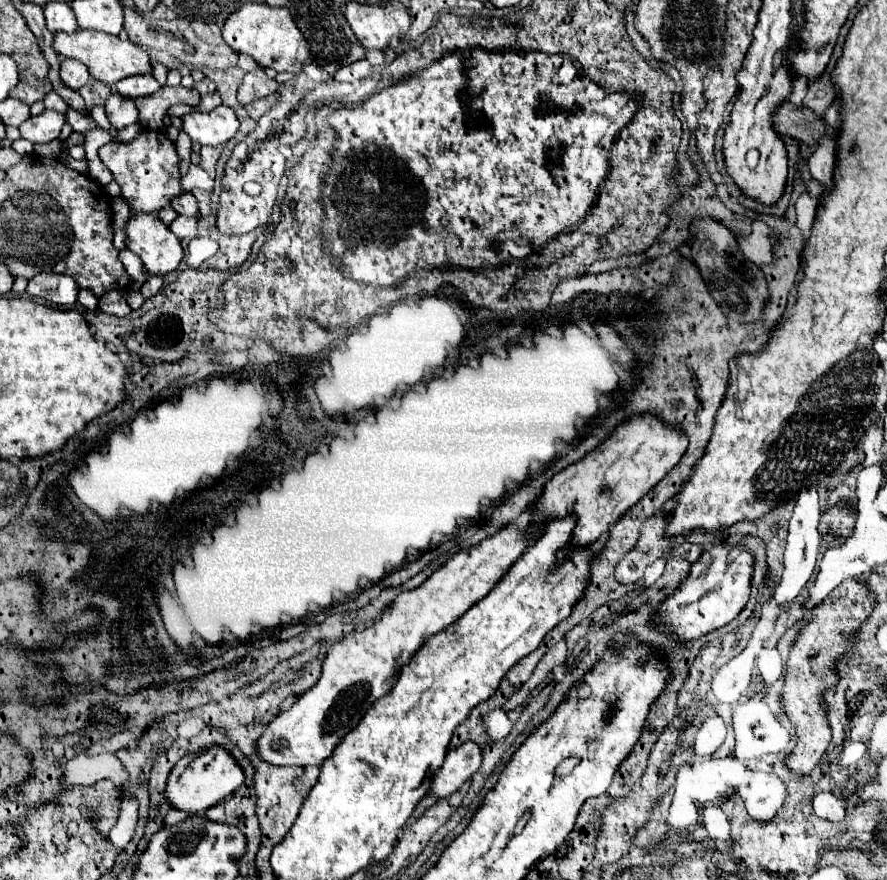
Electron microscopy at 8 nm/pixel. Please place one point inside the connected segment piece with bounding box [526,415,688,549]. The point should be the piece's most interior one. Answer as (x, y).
(642, 451)

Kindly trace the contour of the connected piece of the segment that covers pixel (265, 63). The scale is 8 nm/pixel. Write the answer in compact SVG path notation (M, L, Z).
M244 3L236 13L232 13L222 27L224 41L236 51L252 57L260 67L272 67L278 73L300 73L306 63L312 63L308 43L300 29L296 27L288 9L270 7L266 3Z

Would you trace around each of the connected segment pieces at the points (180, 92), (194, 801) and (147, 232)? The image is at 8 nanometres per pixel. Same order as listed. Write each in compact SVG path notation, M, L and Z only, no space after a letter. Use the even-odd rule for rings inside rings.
M166 85L160 91L156 91L148 97L140 97L136 101L136 107L139 111L139 123L142 125L142 129L162 131L166 109L176 105L176 103L196 107L200 103L200 93L196 89L186 89L182 85L178 85L178 87L168 87Z
M220 747L202 749L200 753L190 753L184 759L178 761L178 765L172 769L166 781L166 801L172 805L172 809L184 811L188 815L200 815L206 809L220 803L224 797L228 797L234 789L238 789L244 781L242 769L236 765L236 761Z
M154 213L128 219L126 247L142 259L148 277L170 275L184 257L180 239Z

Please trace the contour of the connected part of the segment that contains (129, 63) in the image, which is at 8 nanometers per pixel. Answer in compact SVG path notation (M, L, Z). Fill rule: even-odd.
M74 31L72 35L56 33L54 35L54 51L60 57L70 57L84 63L90 75L106 85L112 85L124 77L132 77L138 73L152 73L152 65L148 53L130 41L122 41L116 35L108 35L102 31Z

